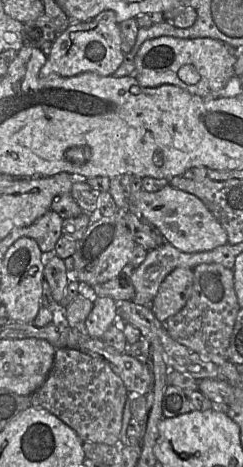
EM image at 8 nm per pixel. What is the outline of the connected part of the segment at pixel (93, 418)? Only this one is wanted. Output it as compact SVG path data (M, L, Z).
M58 348L46 380L30 399L32 406L48 410L70 426L83 441L113 445L120 437L127 396L122 380L104 361L79 349Z

